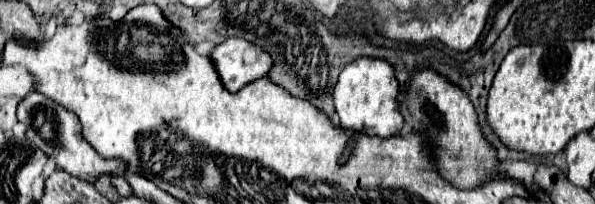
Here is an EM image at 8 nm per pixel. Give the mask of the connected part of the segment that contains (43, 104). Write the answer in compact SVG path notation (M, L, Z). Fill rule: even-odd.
M28 93L18 103L18 121L26 125L26 137L52 159L56 159L56 165L70 175L76 175L84 181L94 181L102 173L116 173L116 169L122 165L120 159L104 159L100 153L82 137L80 121L72 111L66 111L62 105L56 105L52 99L44 97L42 93Z

